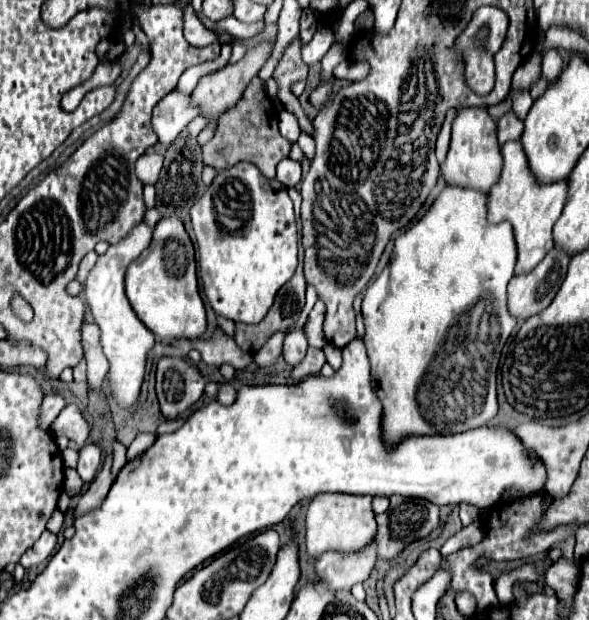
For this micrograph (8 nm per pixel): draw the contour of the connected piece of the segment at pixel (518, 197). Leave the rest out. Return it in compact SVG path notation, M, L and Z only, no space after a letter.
M509 141L501 147L503 155L503 169L499 175L499 181L489 191L489 223L509 221L515 231L517 241L517 267L515 273L527 273L531 271L545 253L553 247L553 225L557 223L563 205L567 201L567 179L555 181L555 183L539 183L535 173L529 169L523 145L519 141Z

